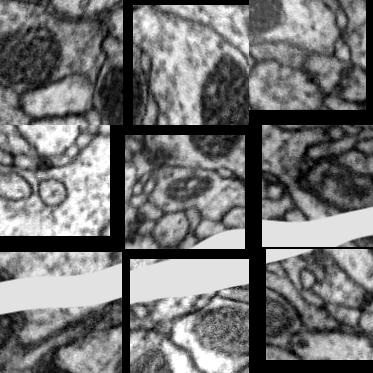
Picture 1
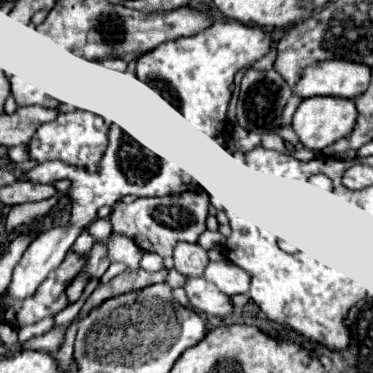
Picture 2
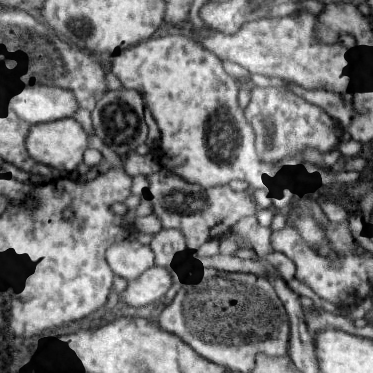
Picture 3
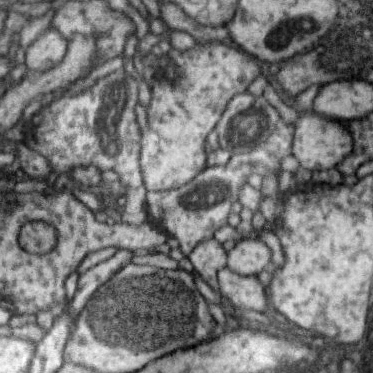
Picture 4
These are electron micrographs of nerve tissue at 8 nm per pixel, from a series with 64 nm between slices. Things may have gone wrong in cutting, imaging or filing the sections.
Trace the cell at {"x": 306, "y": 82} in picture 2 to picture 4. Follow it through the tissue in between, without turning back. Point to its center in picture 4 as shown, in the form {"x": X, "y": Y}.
{"x": 348, "y": 100}

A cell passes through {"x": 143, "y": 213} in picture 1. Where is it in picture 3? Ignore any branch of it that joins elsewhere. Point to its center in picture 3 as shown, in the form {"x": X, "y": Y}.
{"x": 148, "y": 225}

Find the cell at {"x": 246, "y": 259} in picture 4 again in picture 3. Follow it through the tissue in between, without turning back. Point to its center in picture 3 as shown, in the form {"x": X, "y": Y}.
{"x": 128, "y": 259}

